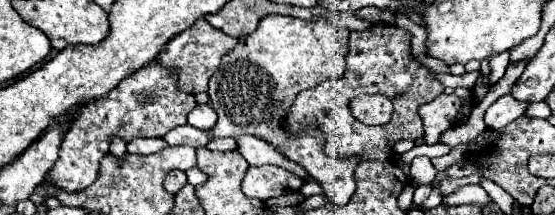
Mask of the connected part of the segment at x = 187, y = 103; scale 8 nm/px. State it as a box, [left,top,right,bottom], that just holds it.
[46,64,194,192]

